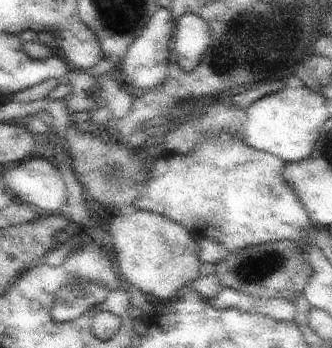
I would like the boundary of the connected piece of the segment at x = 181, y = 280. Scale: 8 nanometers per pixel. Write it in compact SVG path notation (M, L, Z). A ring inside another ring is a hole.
M134 209L122 215L118 213L118 217L111 221L108 231L112 236L113 246L119 259L118 272L149 298L170 303L200 277L200 267L203 262L199 258L197 239L181 223L172 221L159 213Z

